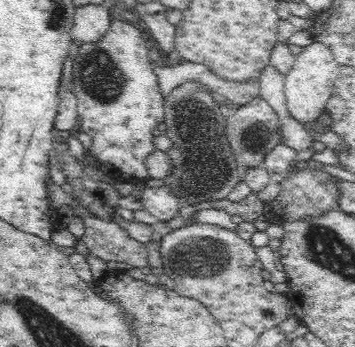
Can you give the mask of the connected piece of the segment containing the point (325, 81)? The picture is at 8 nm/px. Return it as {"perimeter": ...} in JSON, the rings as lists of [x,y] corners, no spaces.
{"perimeter":[[[316,41],[304,47],[304,51],[295,55],[292,69],[284,75],[284,95],[290,115],[298,121],[316,119],[330,100],[336,77],[339,77],[339,67],[328,47]]]}

